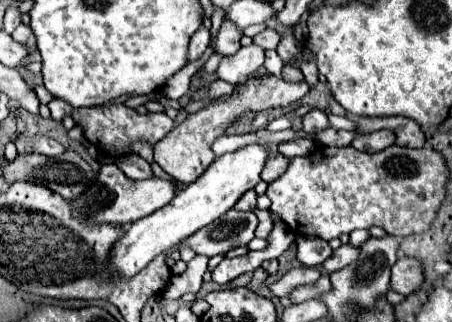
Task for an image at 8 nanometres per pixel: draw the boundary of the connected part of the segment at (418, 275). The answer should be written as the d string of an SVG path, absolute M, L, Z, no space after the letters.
M400 257L394 267L392 267L392 279L390 279L390 287L396 293L402 295L410 295L414 293L420 285L424 283L424 267L418 259L414 257Z

